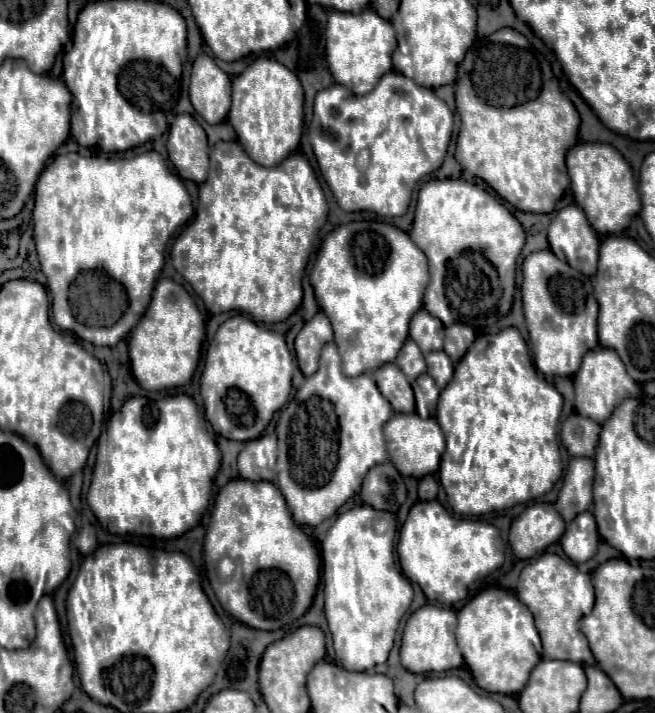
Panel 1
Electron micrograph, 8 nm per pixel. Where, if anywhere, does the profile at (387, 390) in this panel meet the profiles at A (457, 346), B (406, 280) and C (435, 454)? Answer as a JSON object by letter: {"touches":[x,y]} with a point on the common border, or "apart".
{"A":"apart","B":{"touches":[382,365]},"C":{"touches":[403,412]}}

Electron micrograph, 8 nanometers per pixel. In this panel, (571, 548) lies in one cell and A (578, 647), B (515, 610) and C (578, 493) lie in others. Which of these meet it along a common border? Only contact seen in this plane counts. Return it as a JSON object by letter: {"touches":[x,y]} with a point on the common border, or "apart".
{"A":{"touches":[574,562]},"B":"apart","C":{"touches":[577,515]}}

